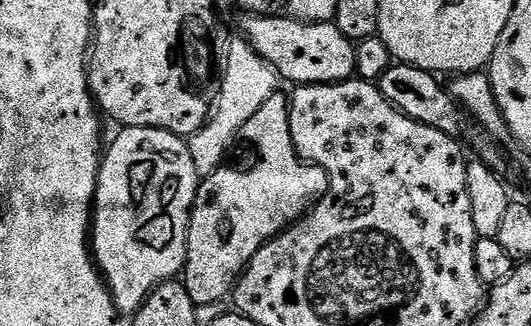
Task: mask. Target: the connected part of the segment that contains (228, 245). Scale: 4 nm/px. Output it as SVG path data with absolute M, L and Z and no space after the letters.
M282 91L274 92L260 106L260 111L256 111L256 115L244 123L240 137L243 142L250 141L251 147L258 152L254 166L251 169L223 167L210 177L201 178L198 196L194 198L194 209L190 213L190 230L186 233L184 284L197 306L225 302L258 248L299 220L319 197L326 194L330 186L328 175L320 166L311 165L299 157L292 143L290 97L282 94Z

